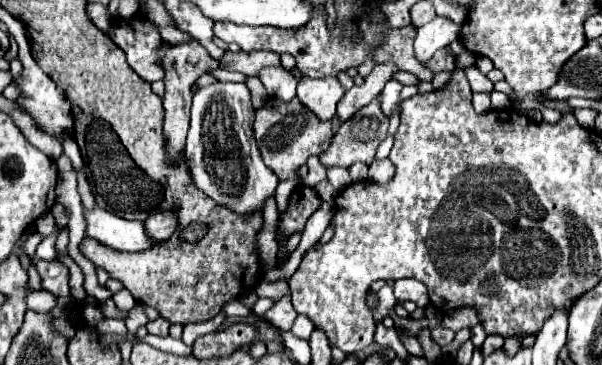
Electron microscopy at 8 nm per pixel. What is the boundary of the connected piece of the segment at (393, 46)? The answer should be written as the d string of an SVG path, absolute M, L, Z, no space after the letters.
M404 26L404 28L398 28L398 30L390 30L384 38L384 44L372 54L372 58L376 60L376 64L394 62L400 70L412 72L420 80L430 82L434 78L434 72L424 68L422 64L418 64L418 60L414 58L414 48L412 48L414 36L416 36L414 26Z

